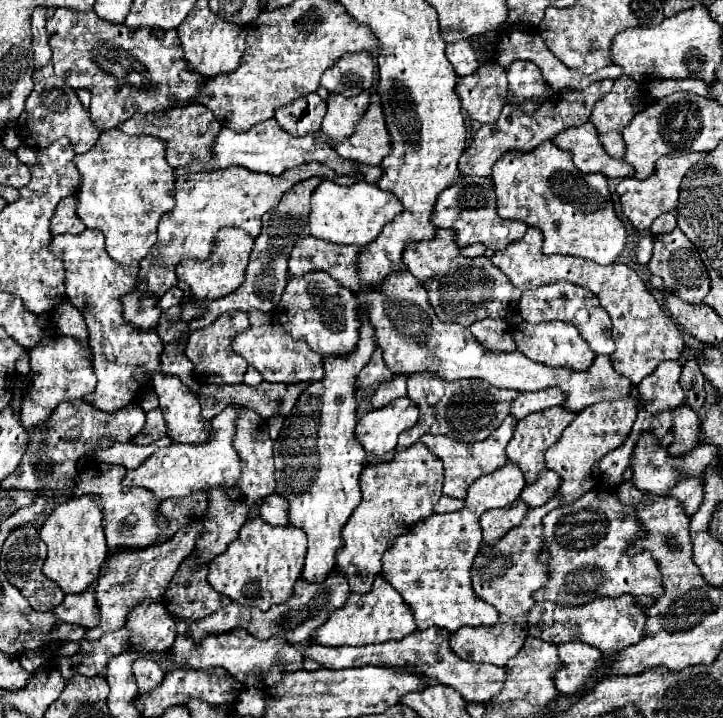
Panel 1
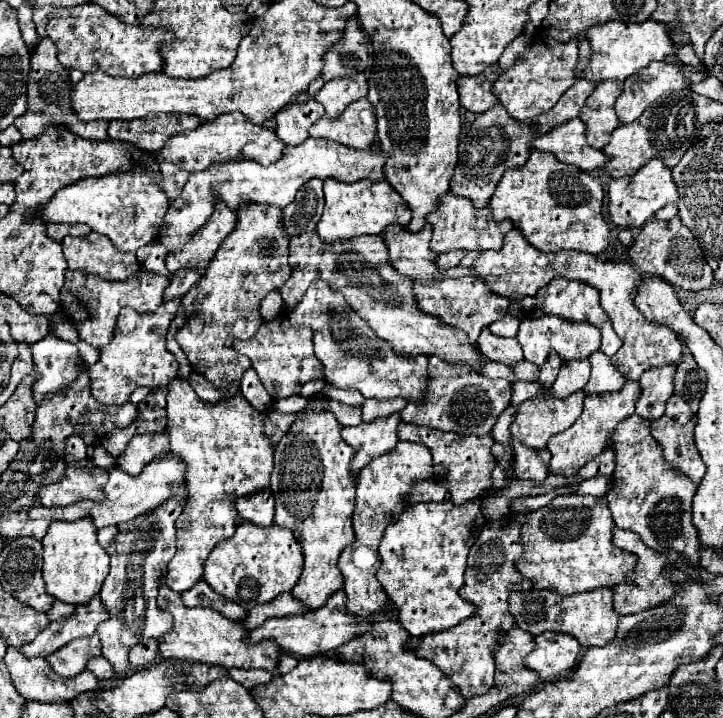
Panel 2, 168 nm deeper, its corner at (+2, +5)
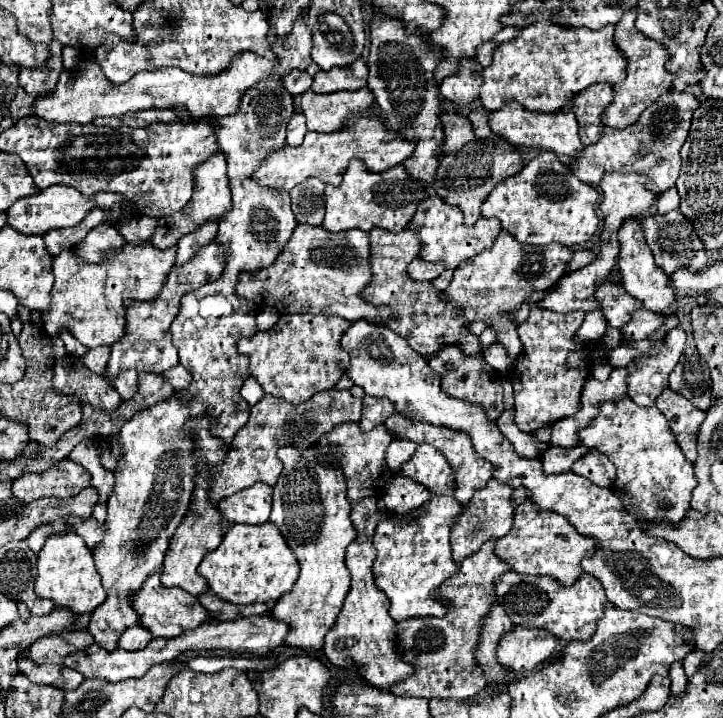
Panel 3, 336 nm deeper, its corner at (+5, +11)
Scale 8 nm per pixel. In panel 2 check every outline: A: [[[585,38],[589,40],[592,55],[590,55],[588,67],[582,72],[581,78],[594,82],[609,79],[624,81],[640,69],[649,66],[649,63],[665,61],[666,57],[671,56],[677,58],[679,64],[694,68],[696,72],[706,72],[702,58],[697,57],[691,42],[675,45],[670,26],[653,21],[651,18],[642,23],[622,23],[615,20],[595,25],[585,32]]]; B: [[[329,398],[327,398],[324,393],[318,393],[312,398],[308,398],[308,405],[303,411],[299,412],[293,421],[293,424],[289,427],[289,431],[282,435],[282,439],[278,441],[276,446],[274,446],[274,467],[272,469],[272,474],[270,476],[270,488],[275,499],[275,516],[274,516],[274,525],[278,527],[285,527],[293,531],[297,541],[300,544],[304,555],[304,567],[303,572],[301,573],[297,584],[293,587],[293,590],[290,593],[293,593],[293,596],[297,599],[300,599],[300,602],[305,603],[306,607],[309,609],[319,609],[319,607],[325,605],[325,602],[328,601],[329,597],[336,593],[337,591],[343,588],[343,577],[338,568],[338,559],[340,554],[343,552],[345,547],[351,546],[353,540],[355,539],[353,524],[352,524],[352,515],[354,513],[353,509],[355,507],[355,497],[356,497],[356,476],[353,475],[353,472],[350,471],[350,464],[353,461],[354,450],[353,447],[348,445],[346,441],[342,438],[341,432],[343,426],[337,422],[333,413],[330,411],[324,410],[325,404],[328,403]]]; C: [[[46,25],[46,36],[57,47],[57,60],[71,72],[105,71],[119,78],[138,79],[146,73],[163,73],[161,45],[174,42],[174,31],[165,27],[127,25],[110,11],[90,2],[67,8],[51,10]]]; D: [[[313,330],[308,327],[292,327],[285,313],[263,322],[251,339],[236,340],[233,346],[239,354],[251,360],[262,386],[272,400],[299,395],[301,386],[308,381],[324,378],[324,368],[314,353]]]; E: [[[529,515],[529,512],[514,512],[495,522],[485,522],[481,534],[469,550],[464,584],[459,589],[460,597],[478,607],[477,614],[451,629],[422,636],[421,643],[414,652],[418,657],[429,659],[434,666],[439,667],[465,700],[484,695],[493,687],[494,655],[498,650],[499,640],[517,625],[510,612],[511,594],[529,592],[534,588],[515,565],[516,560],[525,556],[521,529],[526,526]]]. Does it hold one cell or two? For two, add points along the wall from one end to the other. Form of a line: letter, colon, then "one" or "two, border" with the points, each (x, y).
A: one
B: one
C: one
D: one
E: one

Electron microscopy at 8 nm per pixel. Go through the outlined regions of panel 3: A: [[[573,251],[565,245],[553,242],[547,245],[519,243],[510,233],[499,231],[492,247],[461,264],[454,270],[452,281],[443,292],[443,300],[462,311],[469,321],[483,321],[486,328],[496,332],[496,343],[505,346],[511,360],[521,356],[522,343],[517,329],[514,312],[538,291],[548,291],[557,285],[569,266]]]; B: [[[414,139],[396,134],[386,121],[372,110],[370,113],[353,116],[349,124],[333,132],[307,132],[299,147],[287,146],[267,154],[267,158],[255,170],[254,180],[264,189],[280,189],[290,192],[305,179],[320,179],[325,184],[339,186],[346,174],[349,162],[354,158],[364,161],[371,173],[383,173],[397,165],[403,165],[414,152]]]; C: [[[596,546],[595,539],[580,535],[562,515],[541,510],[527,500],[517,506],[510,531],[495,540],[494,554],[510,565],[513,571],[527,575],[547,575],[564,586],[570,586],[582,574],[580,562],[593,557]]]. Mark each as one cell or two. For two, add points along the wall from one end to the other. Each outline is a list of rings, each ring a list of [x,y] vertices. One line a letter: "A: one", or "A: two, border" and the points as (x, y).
A: one
B: one
C: one

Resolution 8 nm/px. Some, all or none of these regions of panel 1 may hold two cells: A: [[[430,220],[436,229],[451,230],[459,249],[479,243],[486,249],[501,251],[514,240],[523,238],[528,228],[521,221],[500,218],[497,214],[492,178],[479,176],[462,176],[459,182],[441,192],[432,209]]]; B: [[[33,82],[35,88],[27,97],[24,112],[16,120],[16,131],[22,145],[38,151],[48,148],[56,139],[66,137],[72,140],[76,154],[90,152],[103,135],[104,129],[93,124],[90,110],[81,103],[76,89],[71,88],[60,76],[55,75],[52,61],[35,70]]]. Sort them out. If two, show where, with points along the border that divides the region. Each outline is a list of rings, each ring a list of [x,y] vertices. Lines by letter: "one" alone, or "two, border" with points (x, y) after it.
A: one
B: one

